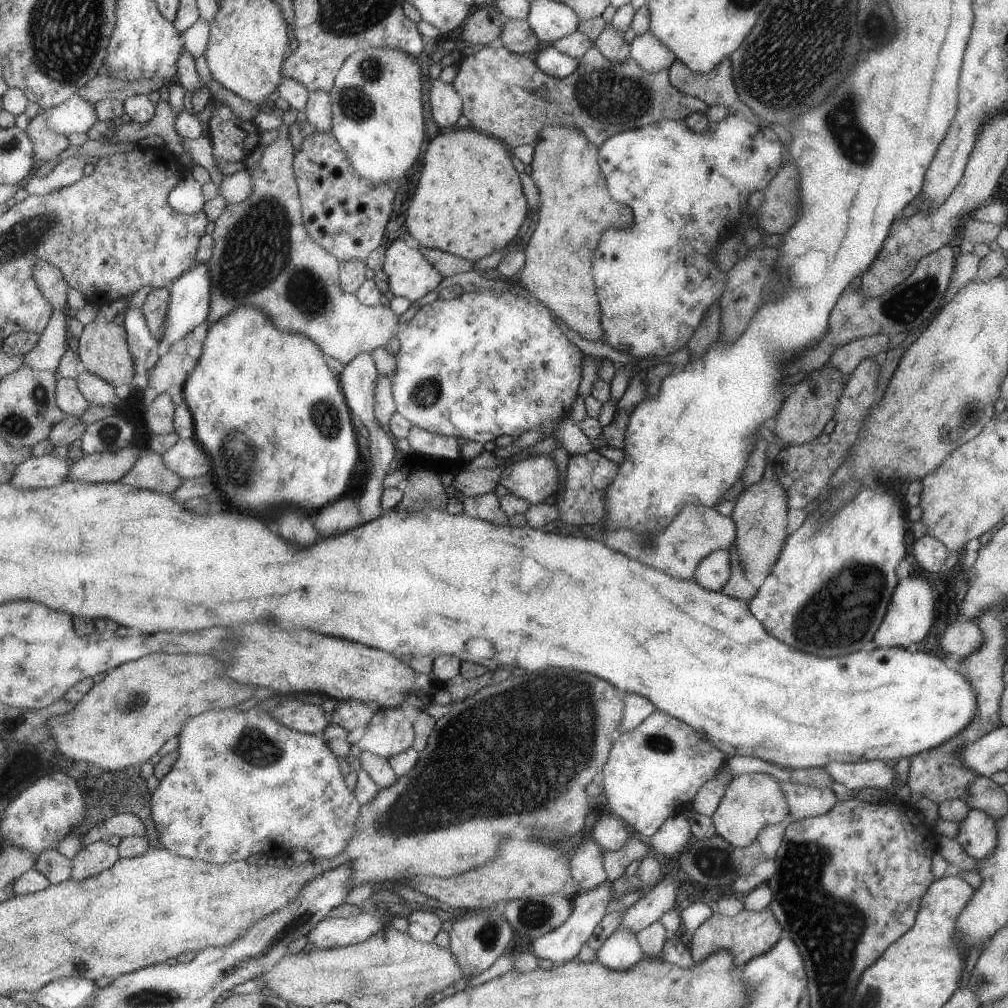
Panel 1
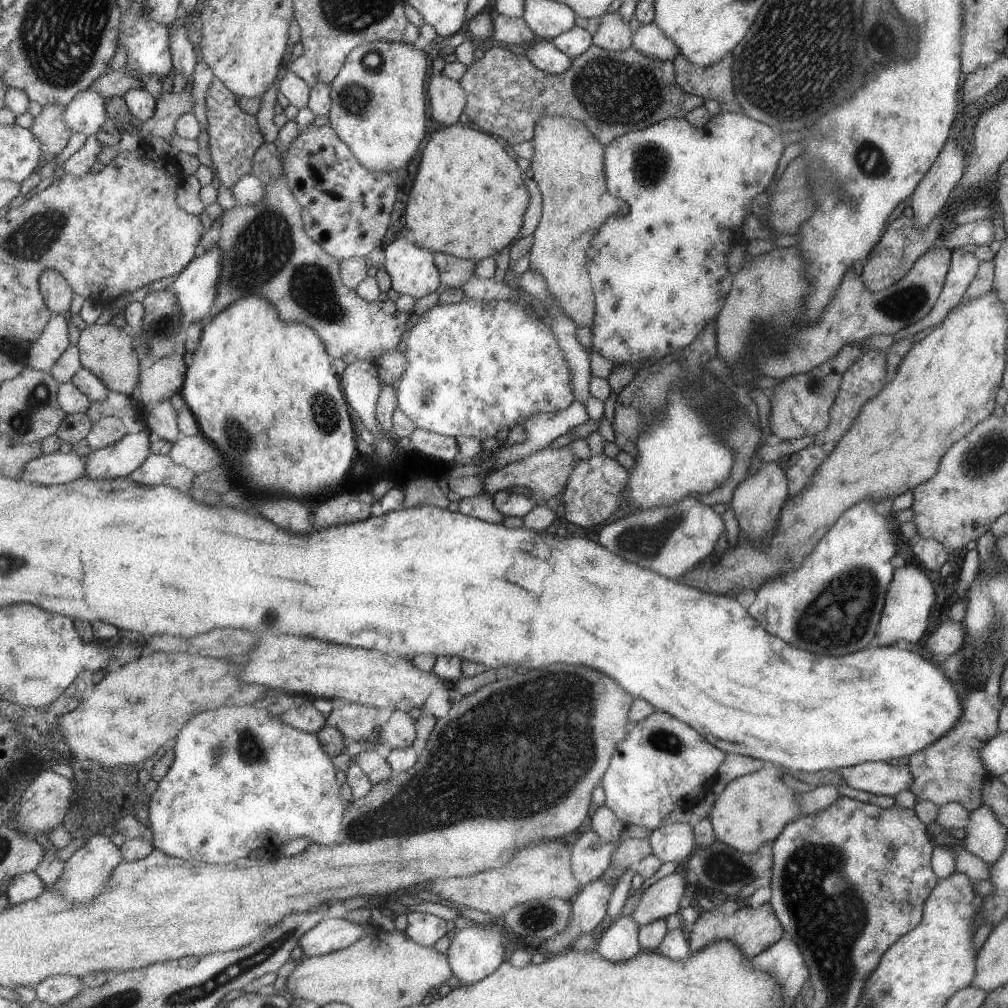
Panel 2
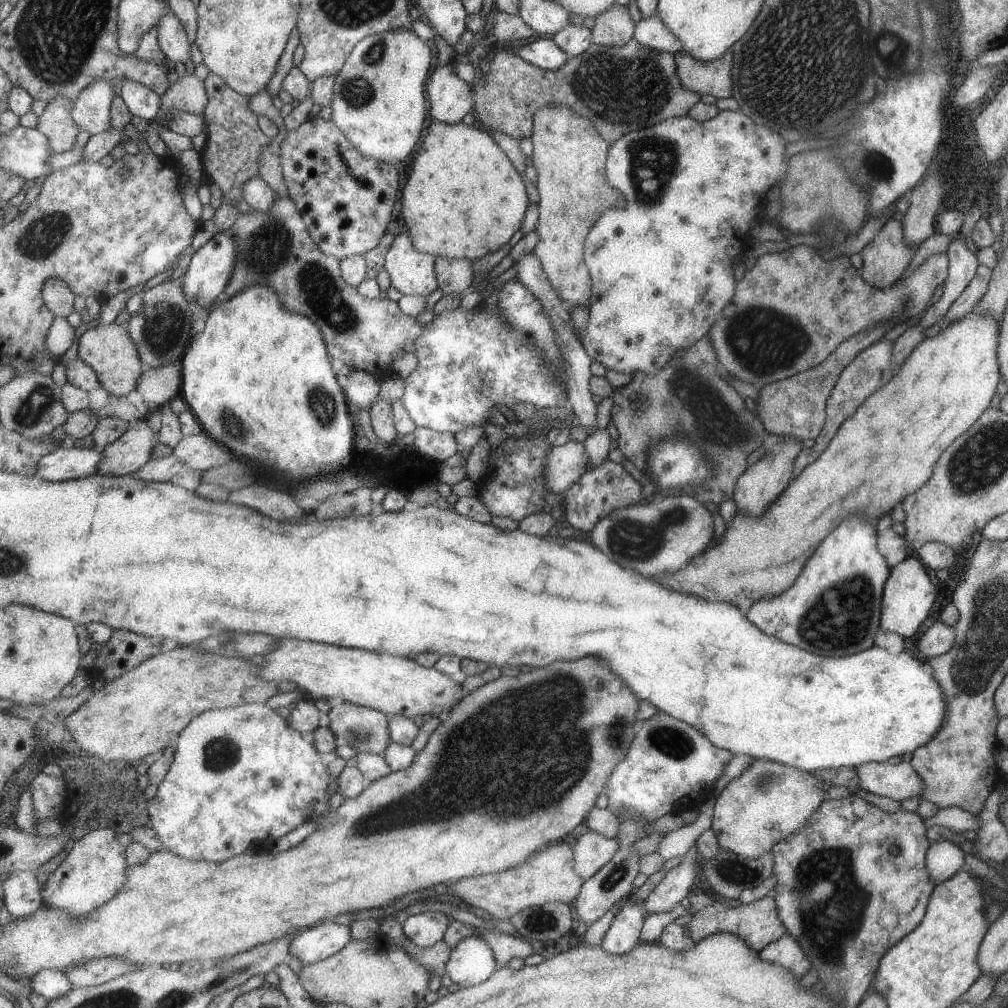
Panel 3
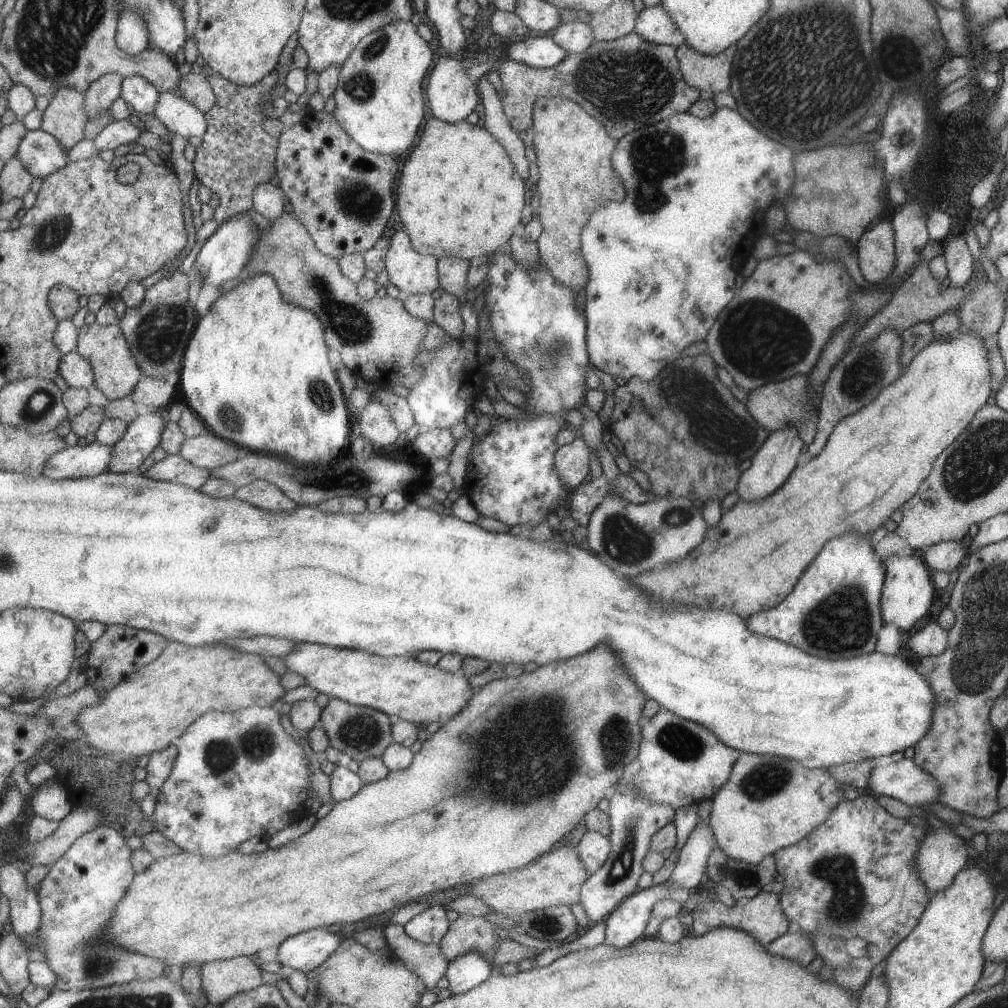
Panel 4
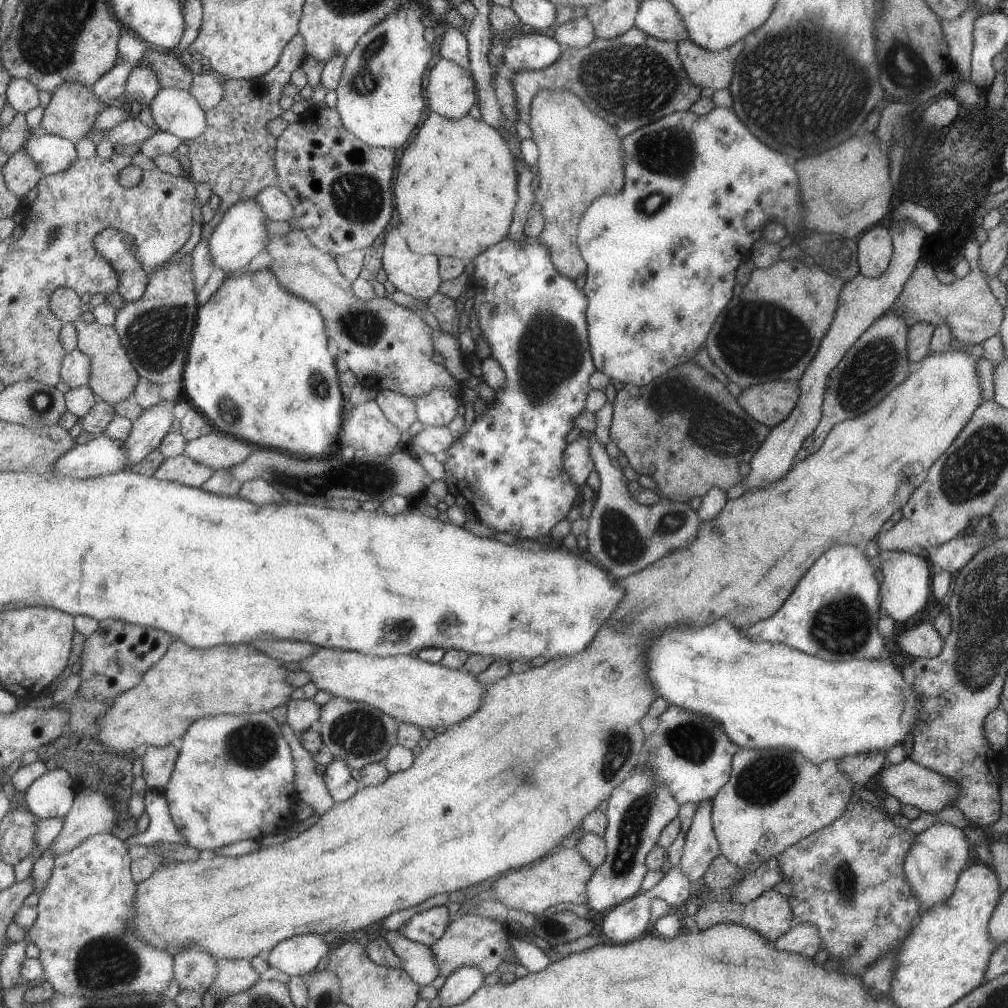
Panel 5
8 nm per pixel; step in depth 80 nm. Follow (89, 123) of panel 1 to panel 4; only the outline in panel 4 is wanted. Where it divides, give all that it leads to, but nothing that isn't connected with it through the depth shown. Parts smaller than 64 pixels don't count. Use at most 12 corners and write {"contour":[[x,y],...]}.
{"contour":[[107,74],[85,92],[89,119],[122,97],[123,76]]}

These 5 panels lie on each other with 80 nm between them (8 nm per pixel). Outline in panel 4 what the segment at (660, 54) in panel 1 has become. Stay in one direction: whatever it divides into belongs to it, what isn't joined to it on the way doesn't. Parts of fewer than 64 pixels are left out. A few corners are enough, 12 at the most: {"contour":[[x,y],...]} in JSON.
{"contour":[[661,3],[636,14],[632,32],[646,42],[678,48],[683,34]]}

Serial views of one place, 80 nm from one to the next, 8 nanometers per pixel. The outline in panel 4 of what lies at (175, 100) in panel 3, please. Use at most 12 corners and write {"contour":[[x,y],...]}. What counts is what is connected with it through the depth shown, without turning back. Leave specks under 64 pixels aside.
{"contour":[[182,76],[181,94],[205,114],[217,104],[208,77]]}

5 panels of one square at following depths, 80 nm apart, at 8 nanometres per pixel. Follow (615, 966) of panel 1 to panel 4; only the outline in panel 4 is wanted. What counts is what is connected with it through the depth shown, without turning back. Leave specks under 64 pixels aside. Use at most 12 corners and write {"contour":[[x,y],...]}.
{"contour":[[669,880],[637,891],[607,916],[602,945],[641,940],[655,902],[684,903]]}

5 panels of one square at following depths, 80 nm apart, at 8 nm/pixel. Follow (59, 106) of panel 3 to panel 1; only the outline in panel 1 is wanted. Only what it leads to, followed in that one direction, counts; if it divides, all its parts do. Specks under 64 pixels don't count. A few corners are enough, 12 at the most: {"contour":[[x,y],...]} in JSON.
{"contour":[[42,110],[26,132],[42,167],[58,161],[67,136],[47,128]]}

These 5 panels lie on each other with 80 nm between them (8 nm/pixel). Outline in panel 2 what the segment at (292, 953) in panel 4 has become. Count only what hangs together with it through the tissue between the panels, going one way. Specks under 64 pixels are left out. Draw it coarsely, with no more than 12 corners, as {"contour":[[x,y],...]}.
{"contour":[[325,918],[300,946],[308,957],[344,950],[375,927]]}

